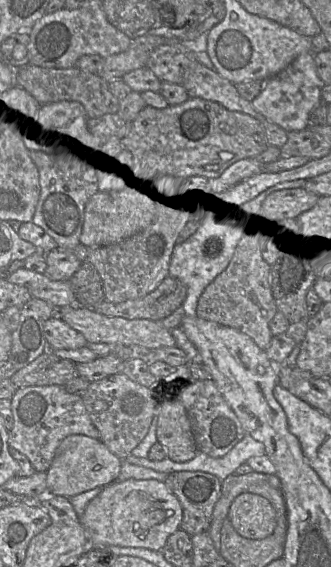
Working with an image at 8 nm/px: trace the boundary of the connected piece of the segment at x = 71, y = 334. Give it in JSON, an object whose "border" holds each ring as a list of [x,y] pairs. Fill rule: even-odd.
{"border":[[[58,314],[49,318],[43,329],[48,350],[79,349],[87,345],[85,337],[62,321]]]}

